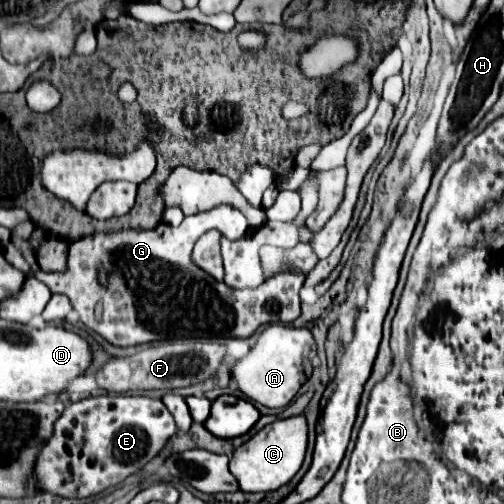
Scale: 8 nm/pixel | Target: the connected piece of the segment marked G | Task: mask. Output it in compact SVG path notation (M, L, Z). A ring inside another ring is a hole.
M220 205L206 213L184 217L182 225L178 227L162 223L154 231L128 229L114 233L92 233L70 243L66 271L38 271L36 279L46 283L52 293L65 294L72 301L72 307L78 313L80 321L116 347L132 347L140 343L174 339L174 337L222 337L222 331L224 337L250 337L260 325L268 325L274 321L292 323L300 315L298 291L304 285L304 275L278 273L258 285L256 289L232 289L212 279L212 275L204 273L190 257L194 243L206 231L218 229L228 239L240 239L246 235L246 227L250 225L246 223L246 217L238 209ZM100 271L106 271L108 275L106 285L102 285L98 279Z

